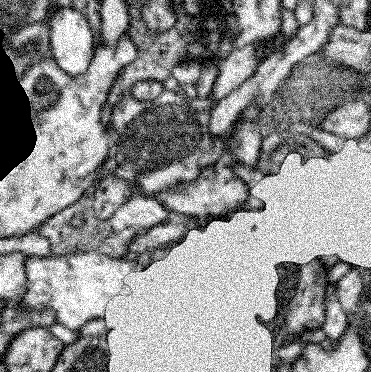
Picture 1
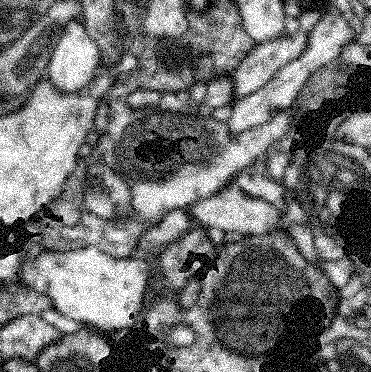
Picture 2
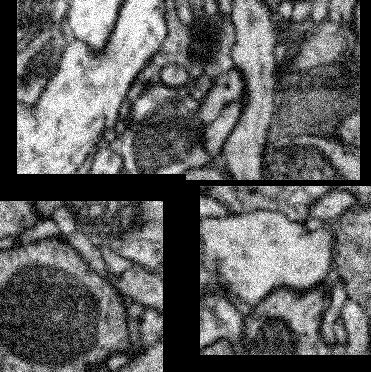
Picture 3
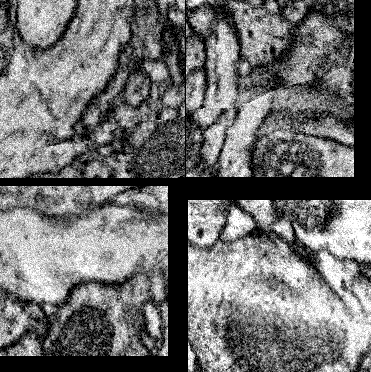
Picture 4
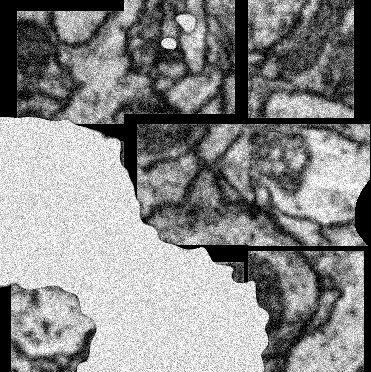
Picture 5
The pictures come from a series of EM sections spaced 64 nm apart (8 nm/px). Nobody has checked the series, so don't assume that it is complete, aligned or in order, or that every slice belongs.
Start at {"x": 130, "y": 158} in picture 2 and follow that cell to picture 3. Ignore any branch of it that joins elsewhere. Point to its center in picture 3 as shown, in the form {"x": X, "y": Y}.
{"x": 167, "y": 131}

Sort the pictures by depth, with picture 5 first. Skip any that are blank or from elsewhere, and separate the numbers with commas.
5, 4, 3, 1, 2

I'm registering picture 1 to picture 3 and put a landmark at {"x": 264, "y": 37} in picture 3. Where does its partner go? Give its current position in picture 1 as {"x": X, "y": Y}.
{"x": 270, "y": 28}

